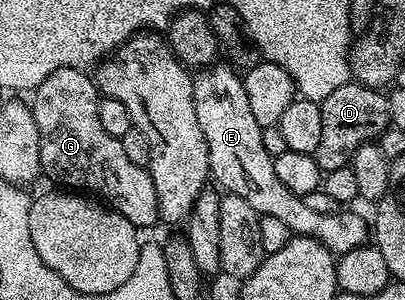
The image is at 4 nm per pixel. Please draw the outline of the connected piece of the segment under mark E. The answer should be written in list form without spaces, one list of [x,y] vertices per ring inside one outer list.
[[[215,64],[199,69],[193,75],[192,83],[196,120],[200,120],[200,132],[204,132],[204,140],[208,144],[210,173],[225,193],[248,200],[260,216],[276,216],[276,220],[281,220],[291,235],[315,238],[335,256],[367,245],[372,234],[371,227],[367,219],[365,222],[356,211],[350,210],[354,208],[335,208],[327,214],[315,212],[304,204],[301,196],[288,192],[288,188],[280,184],[273,157],[268,148],[264,148],[264,127],[256,124],[256,116],[252,116],[248,92],[239,71],[229,64]]]

